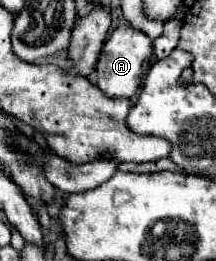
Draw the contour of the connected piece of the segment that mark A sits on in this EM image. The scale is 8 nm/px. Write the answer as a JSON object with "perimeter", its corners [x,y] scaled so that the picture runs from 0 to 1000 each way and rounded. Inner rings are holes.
{"perimeter":[[[597,88],[551,96],[477,172],[449,241],[449,333],[505,372],[579,372],[606,379],[653,318],[653,295],[681,280],[681,226],[699,234],[708,157],[653,119],[606,103]]]}

